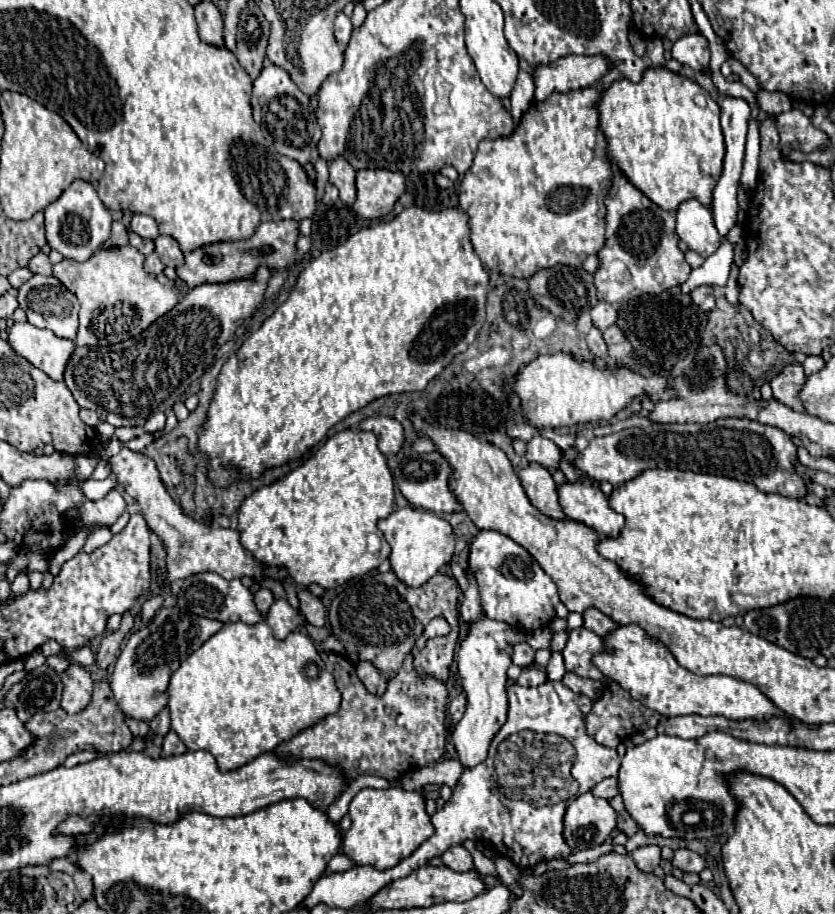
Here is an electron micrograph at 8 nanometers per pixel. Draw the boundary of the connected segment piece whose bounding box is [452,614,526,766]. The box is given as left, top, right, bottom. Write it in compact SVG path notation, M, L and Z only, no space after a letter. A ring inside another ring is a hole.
M482 614L470 624L468 636L460 642L458 650L458 676L462 680L462 690L466 694L466 712L452 732L452 742L456 746L458 758L464 766L478 764L486 758L490 740L506 722L508 698L506 698L506 670L512 664L512 648L524 642L524 634L504 622L492 620Z

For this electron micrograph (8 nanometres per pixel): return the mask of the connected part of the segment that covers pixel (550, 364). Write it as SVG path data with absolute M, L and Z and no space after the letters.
M568 354L534 358L512 380L510 390L522 398L524 418L534 426L546 426L546 428L610 420L628 402L632 402L634 396L646 394L654 402L662 398L668 400L670 396L674 396L674 390L668 388L668 376L640 378L636 372L626 368L610 370L610 368L596 368L586 362L578 364Z

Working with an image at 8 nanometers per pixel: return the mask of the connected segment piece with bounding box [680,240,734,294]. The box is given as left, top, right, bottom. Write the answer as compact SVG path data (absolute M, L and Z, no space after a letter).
M724 240L722 248L714 256L708 256L702 266L692 268L688 280L680 286L684 294L692 292L694 288L708 284L708 286L726 286L728 274L730 274L730 264L734 258L734 244L730 240Z

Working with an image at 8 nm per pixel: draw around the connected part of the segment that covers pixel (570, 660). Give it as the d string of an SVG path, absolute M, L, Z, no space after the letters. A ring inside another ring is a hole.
M584 626L572 630L570 638L568 638L568 644L562 650L566 670L574 672L582 678L592 678L592 680L606 682L606 676L592 664L592 658L600 652L610 652L610 650L606 650L606 644L598 634L594 634L592 630L588 630Z

